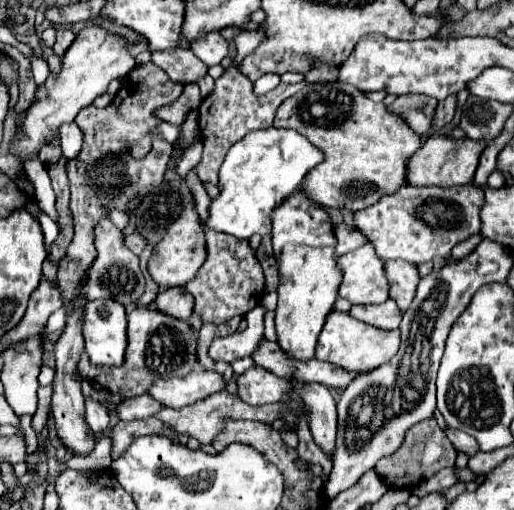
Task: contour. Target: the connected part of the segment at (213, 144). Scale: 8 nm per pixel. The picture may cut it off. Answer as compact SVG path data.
M228 67L224 71L224 75L220 79L216 79L216 89L210 93L210 97L206 97L198 111L198 125L200 125L200 133L202 133L202 145L204 145L204 153L202 153L202 161L196 167L198 179L202 181L202 185L212 183L218 185L218 171L220 165L228 153L228 149L240 141L246 133L254 131L254 129L268 129L272 125L274 113L278 109L278 105L288 99L290 95L294 95L298 89L302 89L306 83L298 83L298 85L284 85L280 83L274 91L262 95L262 97L254 97L252 95L252 83L246 81L246 77L242 77L242 73L238 73L236 67Z

